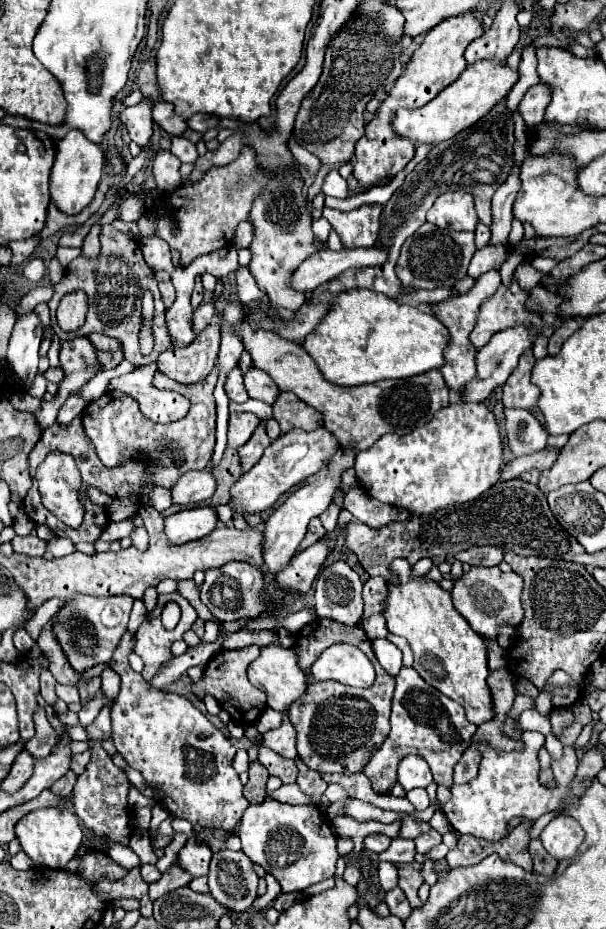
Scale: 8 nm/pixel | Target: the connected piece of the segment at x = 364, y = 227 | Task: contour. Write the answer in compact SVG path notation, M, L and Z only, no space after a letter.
M363 205L355 211L341 213L337 209L323 209L323 217L339 233L345 249L369 249L375 245L379 235L379 215L383 205Z

